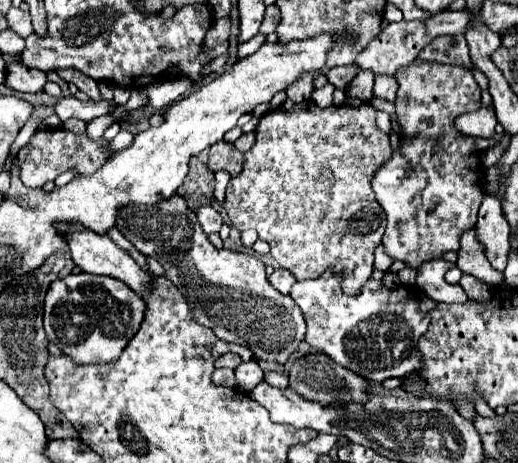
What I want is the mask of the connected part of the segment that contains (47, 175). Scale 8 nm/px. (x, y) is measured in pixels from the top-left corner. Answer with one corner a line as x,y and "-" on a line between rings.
62,127
56,131
44,131
44,133
38,131
18,153
18,165
22,171
20,179
26,183
26,187
40,189
68,169
74,169
78,175
92,175
92,171
98,171
108,161
110,155
112,155
110,143
104,137
94,141
88,135
76,135

